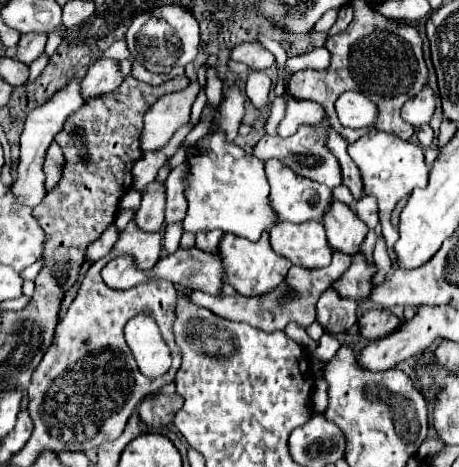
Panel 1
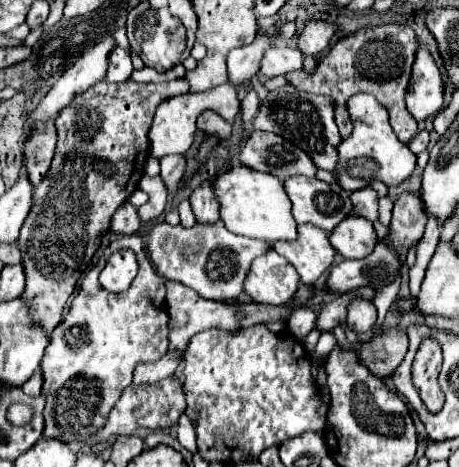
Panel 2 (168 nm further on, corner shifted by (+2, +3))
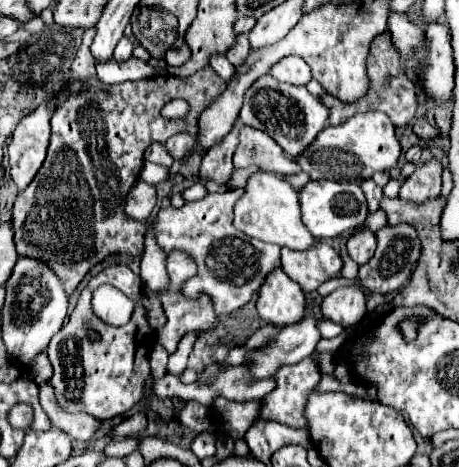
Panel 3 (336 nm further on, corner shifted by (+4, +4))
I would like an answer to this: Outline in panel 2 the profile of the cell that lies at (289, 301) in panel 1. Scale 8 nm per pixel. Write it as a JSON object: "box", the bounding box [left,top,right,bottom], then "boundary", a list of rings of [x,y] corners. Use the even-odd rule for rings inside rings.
{"box":[156,281,312,373],"boundary":[[[166,281],[166,303],[168,303],[168,315],[170,315],[170,323],[168,323],[170,345],[168,345],[168,353],[156,363],[166,363],[166,373],[174,373],[192,335],[206,331],[206,329],[228,329],[230,331],[230,329],[258,325],[264,321],[284,321],[284,319],[288,319],[288,315],[292,311],[290,307],[306,305],[310,295],[312,295],[312,291],[308,291],[308,287],[304,287],[304,285],[300,285],[300,291],[296,293],[296,303],[288,303],[288,307],[264,307],[258,303],[244,303],[244,313],[238,313],[236,307],[230,303],[212,303],[208,299],[200,299],[200,295],[196,295],[192,289],[180,285],[180,283]]]}

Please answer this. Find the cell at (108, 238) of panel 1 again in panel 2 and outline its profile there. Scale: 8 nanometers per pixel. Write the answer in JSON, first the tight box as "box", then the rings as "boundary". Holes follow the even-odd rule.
{"box":[112,203,142,233],"boundary":[[[124,203],[112,217],[112,233],[134,233],[136,229],[140,229],[142,219],[138,217],[138,209],[132,203]]]}

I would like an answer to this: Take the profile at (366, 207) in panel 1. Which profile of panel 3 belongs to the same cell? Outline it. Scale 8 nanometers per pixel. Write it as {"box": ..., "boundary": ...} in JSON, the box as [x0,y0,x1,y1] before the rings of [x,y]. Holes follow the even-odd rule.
{"box":[362,180,382,214],"boundary":[[[366,180],[366,182],[362,182],[362,190],[366,194],[370,214],[374,214],[378,210],[378,206],[380,206],[380,200],[382,200],[382,188],[378,188],[372,180]]]}

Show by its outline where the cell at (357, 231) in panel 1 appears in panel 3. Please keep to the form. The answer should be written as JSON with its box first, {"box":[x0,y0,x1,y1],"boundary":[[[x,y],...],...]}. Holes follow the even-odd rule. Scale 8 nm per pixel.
{"box":[346,228,376,264],"boundary":[[[362,228],[358,232],[354,232],[348,240],[346,240],[346,250],[348,256],[356,262],[356,264],[364,264],[372,258],[374,250],[376,250],[376,236],[372,230]]]}

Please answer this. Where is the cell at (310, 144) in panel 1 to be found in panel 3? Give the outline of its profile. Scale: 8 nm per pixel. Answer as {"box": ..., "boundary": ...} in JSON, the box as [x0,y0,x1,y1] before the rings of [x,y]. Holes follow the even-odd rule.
{"box":[234,126,298,176],"boundary":[[[248,126],[240,128],[240,144],[234,152],[234,166],[256,166],[282,176],[298,174],[298,162],[294,162],[268,134]]]}

